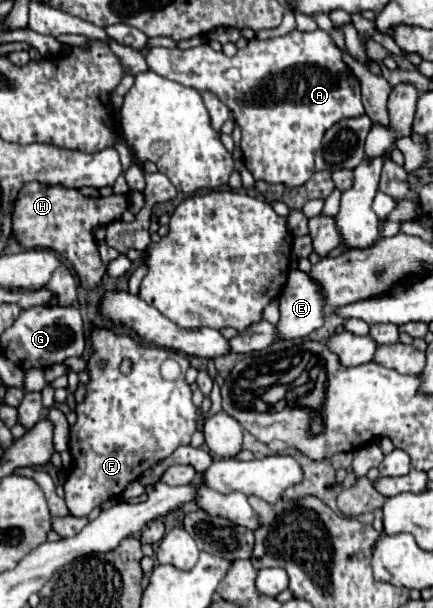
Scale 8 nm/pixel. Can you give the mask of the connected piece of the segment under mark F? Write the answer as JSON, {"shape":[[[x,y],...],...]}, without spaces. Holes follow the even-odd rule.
{"shape":[[[91,326],[89,340],[91,340],[91,356],[87,362],[87,372],[89,372],[87,394],[83,402],[75,406],[77,422],[69,430],[69,452],[73,464],[65,480],[65,502],[73,516],[87,516],[95,506],[101,506],[101,502],[115,500],[117,496],[121,496],[131,482],[143,476],[143,472],[155,468],[165,458],[169,458],[177,446],[189,444],[197,428],[197,406],[193,404],[191,388],[185,382],[189,360],[183,354],[157,346],[141,346],[127,334],[115,334],[113,330],[99,326]],[[171,356],[181,364],[181,376],[173,382],[161,378],[159,374],[161,362]],[[123,358],[129,358],[133,362],[133,370],[127,376],[119,372],[119,364],[121,364],[119,360]],[[101,360],[107,360],[103,370],[101,370]]]}

